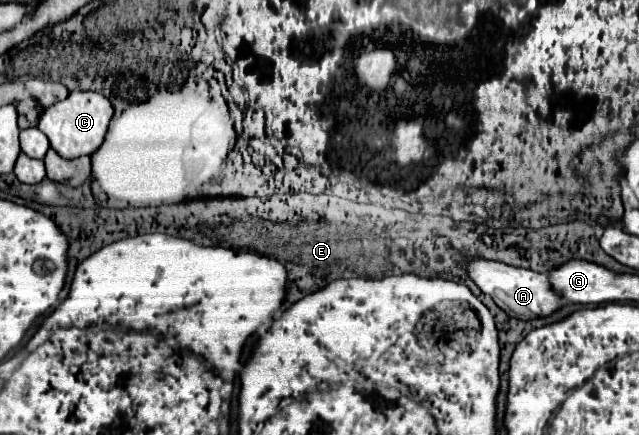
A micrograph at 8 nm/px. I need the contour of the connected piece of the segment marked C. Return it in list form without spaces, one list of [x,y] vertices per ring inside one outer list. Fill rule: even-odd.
[[[72,91],[66,99],[54,103],[42,113],[38,129],[46,133],[52,149],[56,149],[58,155],[66,159],[74,159],[80,155],[92,155],[102,145],[112,115],[114,115],[114,107],[110,99],[106,99],[102,93]]]

